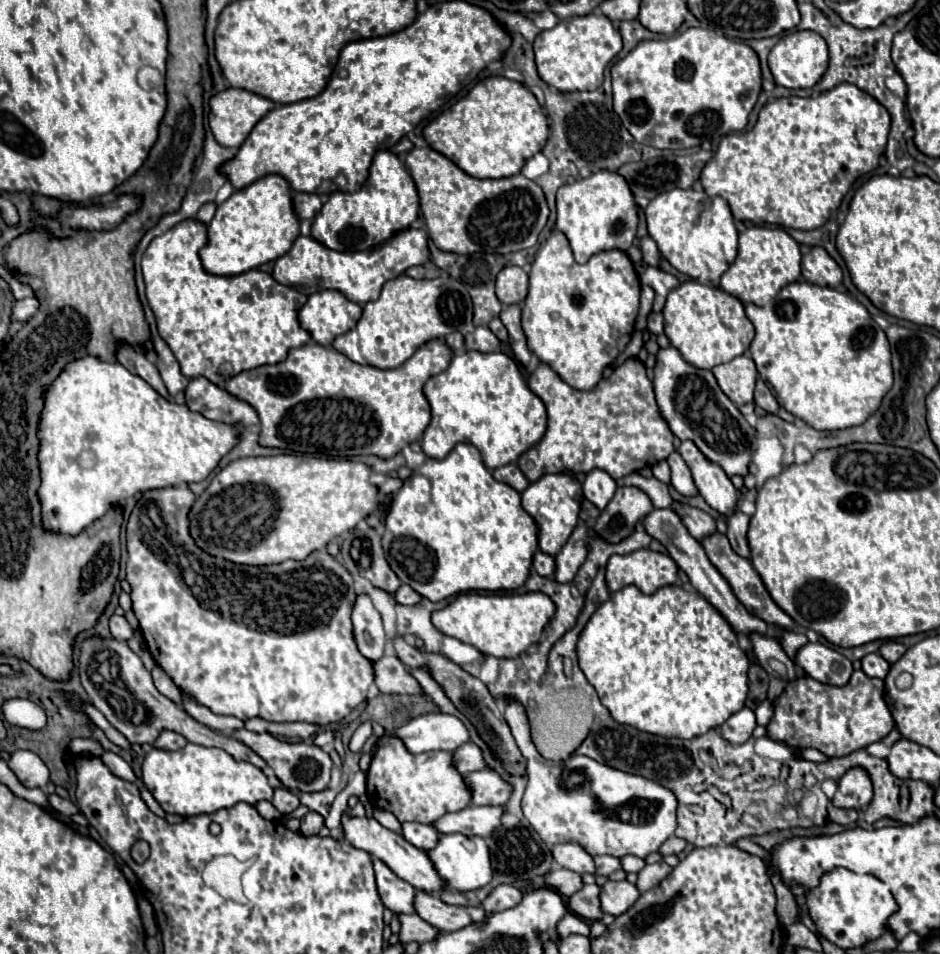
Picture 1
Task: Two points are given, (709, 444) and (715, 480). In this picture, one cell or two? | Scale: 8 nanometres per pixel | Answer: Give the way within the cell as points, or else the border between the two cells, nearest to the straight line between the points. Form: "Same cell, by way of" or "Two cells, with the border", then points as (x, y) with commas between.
Two cells, with the border (679, 442), (684, 440), (694, 441), (706, 458), (716, 462), (716, 464), (720, 464), (724, 472), (731, 477)

